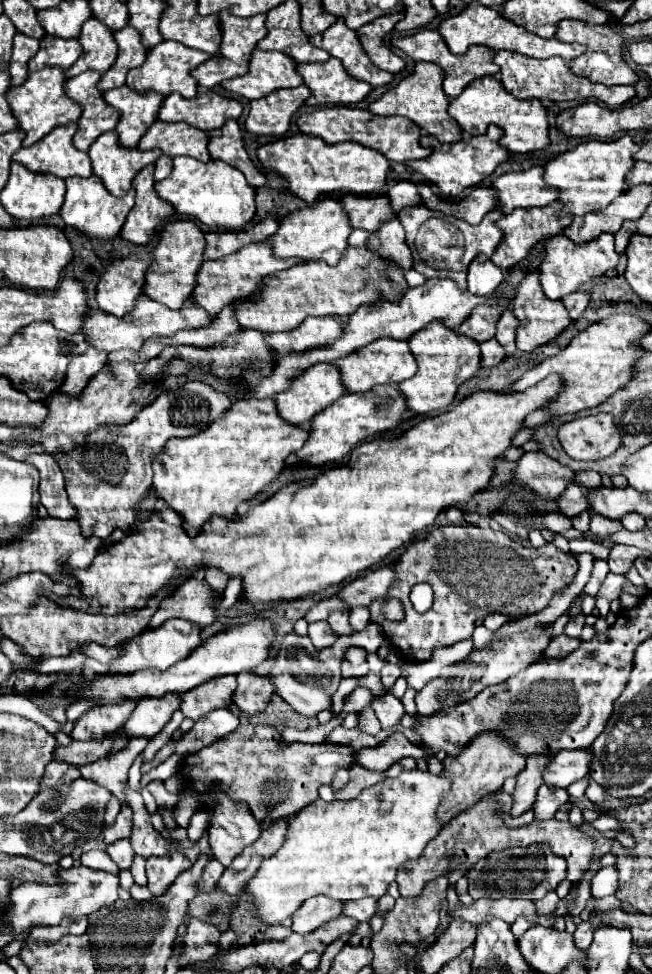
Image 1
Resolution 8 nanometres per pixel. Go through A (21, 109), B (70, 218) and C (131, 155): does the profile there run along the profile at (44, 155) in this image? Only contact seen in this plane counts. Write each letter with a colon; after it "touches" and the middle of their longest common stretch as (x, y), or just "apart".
A: touches (49, 132)
B: touches (79, 176)
C: touches (91, 163)

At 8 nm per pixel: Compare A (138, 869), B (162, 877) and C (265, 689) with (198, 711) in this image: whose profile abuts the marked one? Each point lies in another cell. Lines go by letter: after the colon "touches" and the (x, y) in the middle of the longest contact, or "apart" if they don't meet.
A: apart
B: apart
C: touches (234, 689)

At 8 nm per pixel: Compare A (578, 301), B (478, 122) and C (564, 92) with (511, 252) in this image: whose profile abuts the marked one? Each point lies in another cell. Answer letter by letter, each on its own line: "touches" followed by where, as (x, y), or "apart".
A: apart
B: apart
C: apart

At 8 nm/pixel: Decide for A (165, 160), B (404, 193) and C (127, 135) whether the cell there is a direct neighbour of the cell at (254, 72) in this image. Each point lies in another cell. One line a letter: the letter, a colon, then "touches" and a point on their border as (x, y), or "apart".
A: apart
B: apart
C: apart

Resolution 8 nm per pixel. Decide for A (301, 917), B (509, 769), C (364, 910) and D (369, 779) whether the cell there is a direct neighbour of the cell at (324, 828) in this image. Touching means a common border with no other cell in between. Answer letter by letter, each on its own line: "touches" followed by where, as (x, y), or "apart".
A: touches (316, 895)
B: touches (440, 803)
C: touches (361, 898)
D: touches (361, 792)

